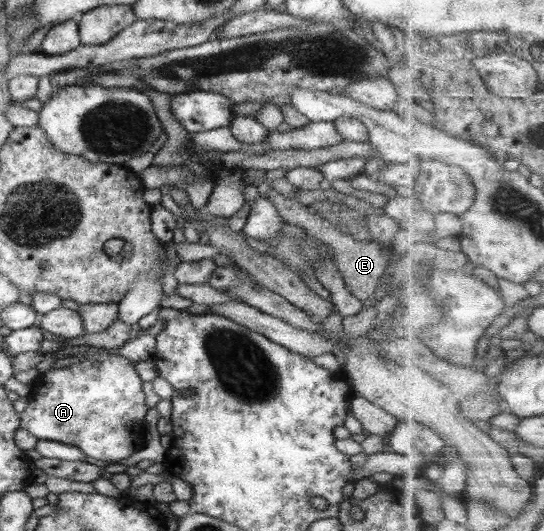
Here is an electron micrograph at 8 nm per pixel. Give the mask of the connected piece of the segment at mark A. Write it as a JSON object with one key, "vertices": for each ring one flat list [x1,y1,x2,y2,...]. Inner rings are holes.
{"vertices":[[104,348,101,352,90,354,80,353,78,357,86,359,60,369,52,369,44,376,38,375,35,378,34,394,27,397,28,407,20,413,20,426,39,440,71,444,78,446,86,456,96,460,105,460,110,464,120,463,123,458,132,456,144,445,145,416,149,408,142,391,143,380,132,365,135,362,119,354,113,354,109,349]]}

